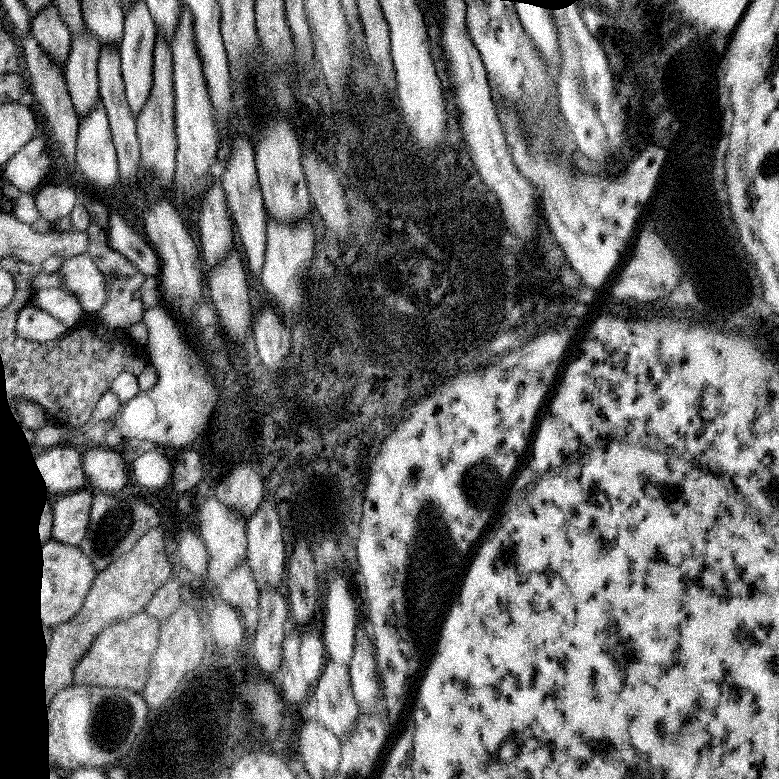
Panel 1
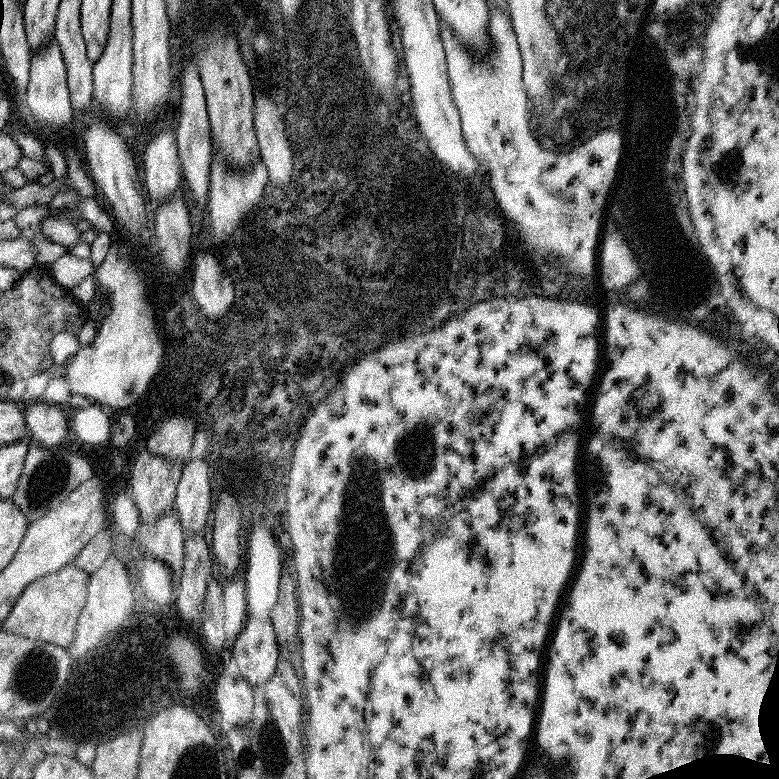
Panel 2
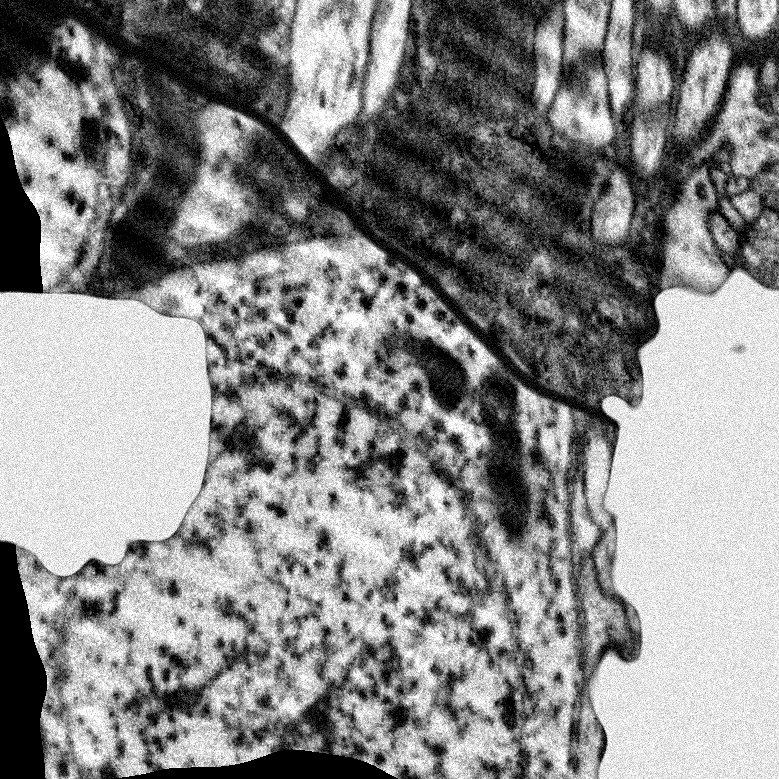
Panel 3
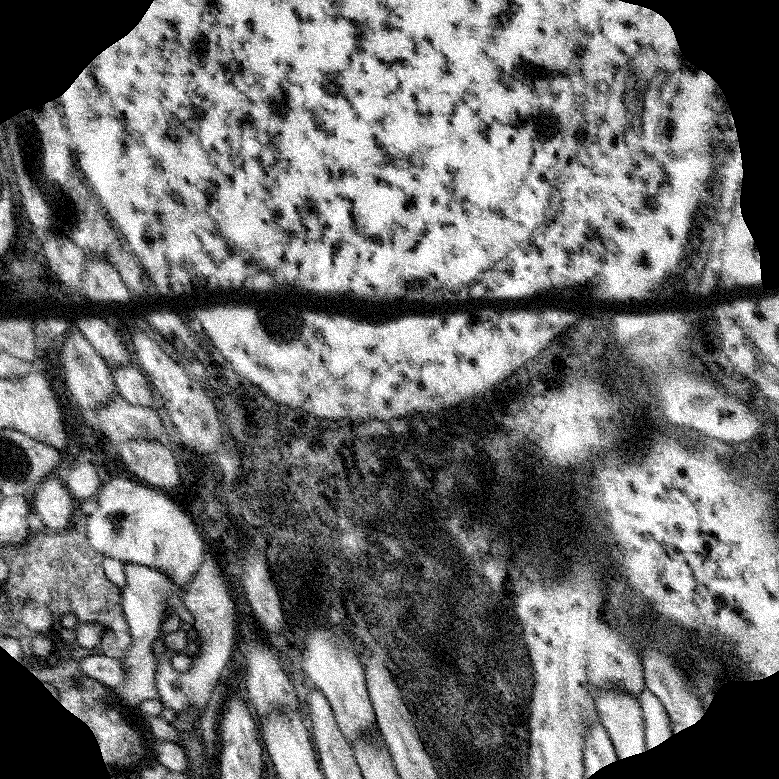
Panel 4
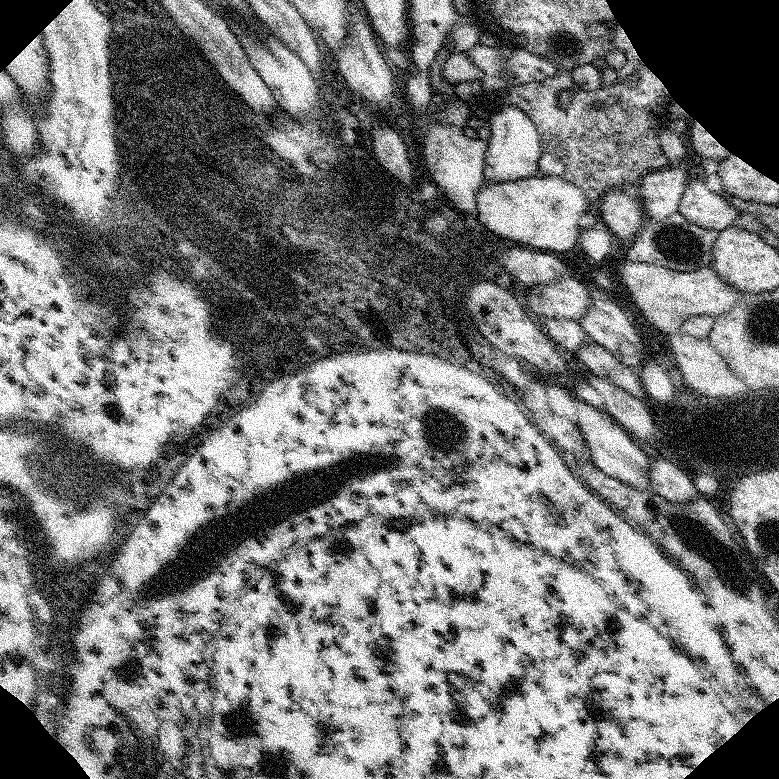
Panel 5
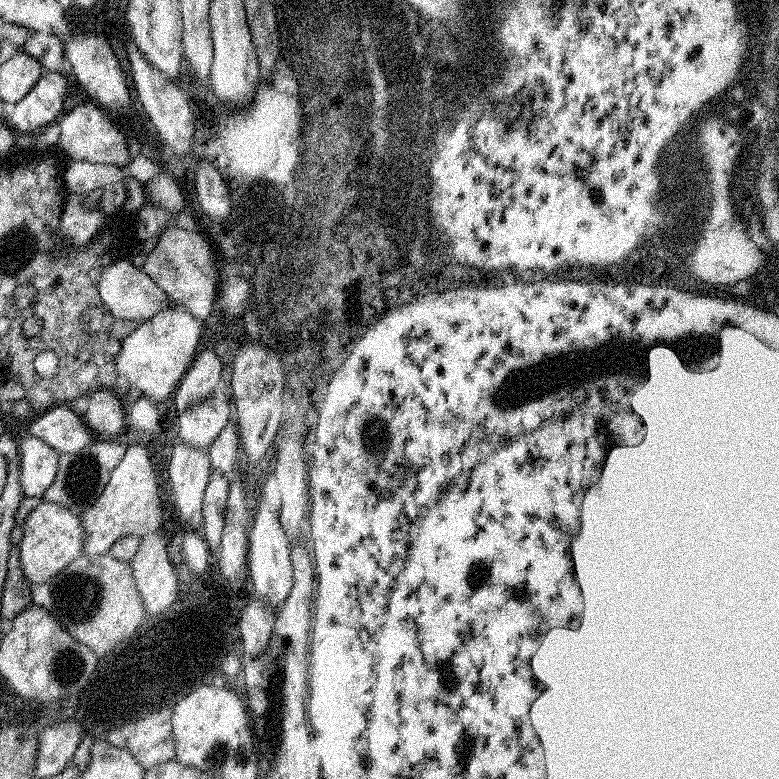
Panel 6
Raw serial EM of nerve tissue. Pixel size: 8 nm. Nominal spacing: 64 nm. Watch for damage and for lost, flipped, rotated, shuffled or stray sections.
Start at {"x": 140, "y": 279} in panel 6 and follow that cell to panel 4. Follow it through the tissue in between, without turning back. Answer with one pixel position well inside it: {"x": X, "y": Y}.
{"x": 145, "y": 597}

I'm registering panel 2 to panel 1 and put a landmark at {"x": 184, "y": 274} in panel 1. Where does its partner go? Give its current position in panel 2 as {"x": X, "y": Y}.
{"x": 131, "y": 233}

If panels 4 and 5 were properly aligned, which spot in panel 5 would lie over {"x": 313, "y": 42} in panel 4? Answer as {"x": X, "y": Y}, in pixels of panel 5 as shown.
{"x": 488, "y": 750}

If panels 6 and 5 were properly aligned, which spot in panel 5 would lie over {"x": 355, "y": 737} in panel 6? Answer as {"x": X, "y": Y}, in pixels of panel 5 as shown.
{"x": 667, "y": 623}

